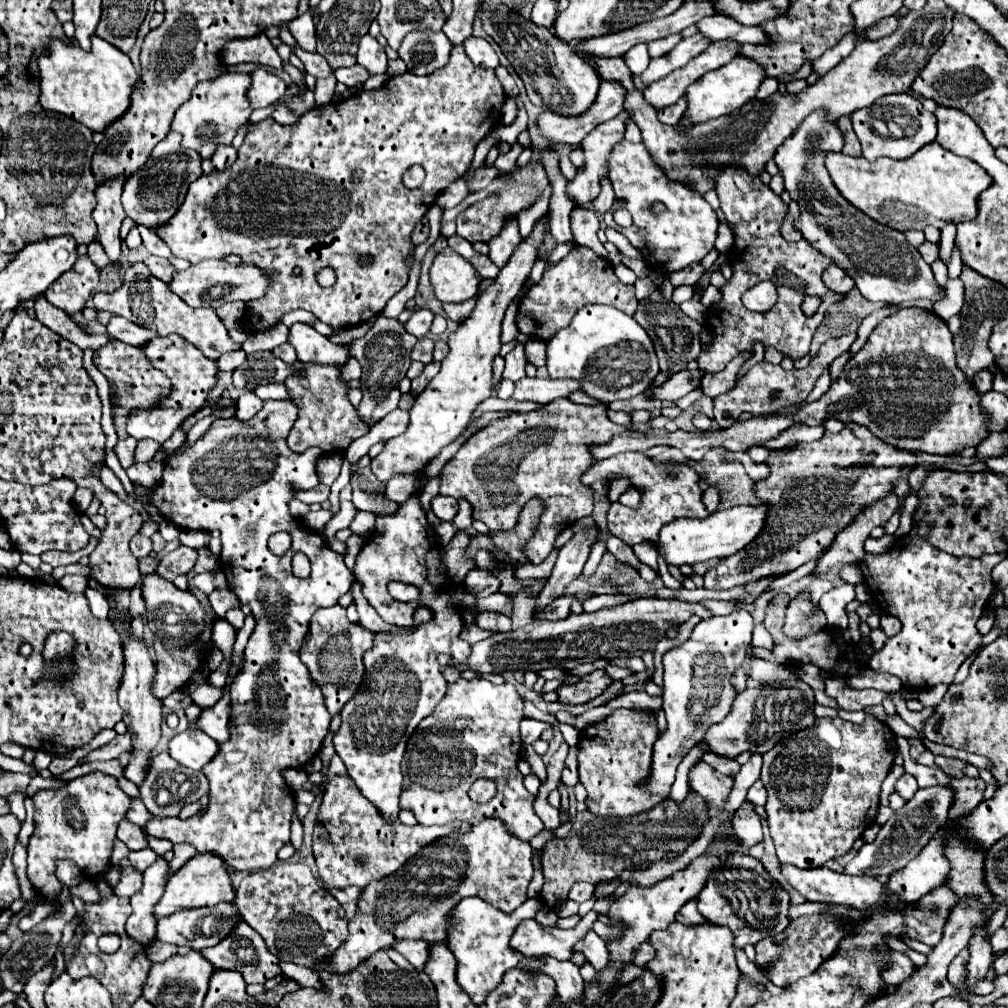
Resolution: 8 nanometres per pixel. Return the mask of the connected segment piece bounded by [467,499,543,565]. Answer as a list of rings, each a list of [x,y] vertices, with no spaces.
[[[531,499],[523,507],[519,523],[515,525],[515,529],[511,529],[507,533],[493,533],[493,535],[477,535],[477,537],[473,537],[467,553],[471,557],[475,557],[477,547],[483,547],[483,549],[489,551],[495,545],[495,547],[501,547],[505,553],[509,553],[511,559],[515,559],[519,565],[525,565],[527,559],[523,555],[523,547],[529,541],[529,537],[533,535],[541,511],[543,511],[543,503],[539,499]]]

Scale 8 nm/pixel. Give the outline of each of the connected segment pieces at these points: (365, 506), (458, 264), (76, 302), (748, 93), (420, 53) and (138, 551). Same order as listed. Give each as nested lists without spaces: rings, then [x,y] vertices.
[[[369,467],[361,469],[359,473],[351,475],[353,483],[353,505],[359,511],[369,511],[373,515],[393,515],[397,513],[399,503],[383,499],[383,489],[385,483],[381,483]]]
[[[451,247],[443,249],[431,265],[431,283],[443,303],[461,303],[479,295],[479,273]]]
[[[81,255],[69,273],[61,275],[61,279],[57,279],[57,283],[45,291],[45,297],[55,307],[67,313],[77,313],[85,307],[85,301],[91,297],[97,283],[99,269],[87,255]]]
[[[739,55],[731,63],[727,63],[725,67],[711,71],[711,73],[705,73],[701,79],[697,79],[693,85],[687,87],[689,107],[687,107],[685,115],[689,119],[693,119],[695,123],[705,123],[709,119],[717,119],[721,115],[727,115],[727,113],[743,107],[747,101],[751,101],[765,77],[767,75],[765,75],[765,71],[761,71],[759,63],[753,63],[753,61]]]
[[[411,31],[405,35],[397,53],[407,63],[409,73],[429,75],[447,65],[451,47],[453,45],[443,31]]]
[[[137,533],[137,535],[131,539],[131,553],[133,553],[135,557],[151,555],[151,539]]]

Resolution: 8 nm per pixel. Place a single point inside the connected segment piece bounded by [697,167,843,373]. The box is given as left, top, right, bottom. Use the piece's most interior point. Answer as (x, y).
(760, 253)

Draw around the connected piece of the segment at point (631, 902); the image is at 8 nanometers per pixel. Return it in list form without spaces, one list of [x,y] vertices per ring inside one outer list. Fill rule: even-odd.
[[[703,853],[699,855],[697,859],[693,859],[683,871],[677,871],[673,873],[671,877],[659,881],[657,885],[653,887],[629,887],[629,891],[619,897],[611,909],[609,909],[609,917],[613,921],[613,925],[619,925],[623,927],[625,935],[621,941],[615,941],[615,943],[609,943],[609,953],[611,953],[611,963],[605,971],[599,973],[599,983],[595,985],[587,985],[587,997],[585,997],[585,1003],[597,1003],[607,989],[611,989],[617,973],[619,973],[619,967],[623,963],[631,963],[633,961],[633,955],[635,955],[635,949],[649,939],[649,935],[657,929],[667,929],[667,925],[671,921],[675,921],[675,915],[677,911],[693,897],[697,897],[701,893],[701,887],[705,887],[705,879],[709,877],[709,871],[713,871],[713,867],[719,867],[719,863],[723,863],[725,857],[717,857],[717,855],[711,855],[711,853]],[[627,923],[627,927],[623,925]]]

